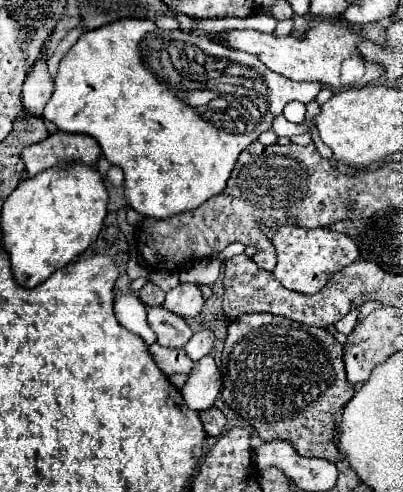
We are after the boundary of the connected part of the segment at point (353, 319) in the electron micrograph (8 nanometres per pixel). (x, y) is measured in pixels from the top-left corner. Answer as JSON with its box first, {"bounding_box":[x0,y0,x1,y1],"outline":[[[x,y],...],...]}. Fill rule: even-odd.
{"bounding_box":[334,308,358,334],"outline":[[[354,308],[354,310],[350,310],[340,322],[336,322],[334,326],[336,326],[336,330],[340,332],[340,334],[348,334],[348,332],[352,332],[354,328],[356,328],[356,324],[358,324],[358,308]]]}

